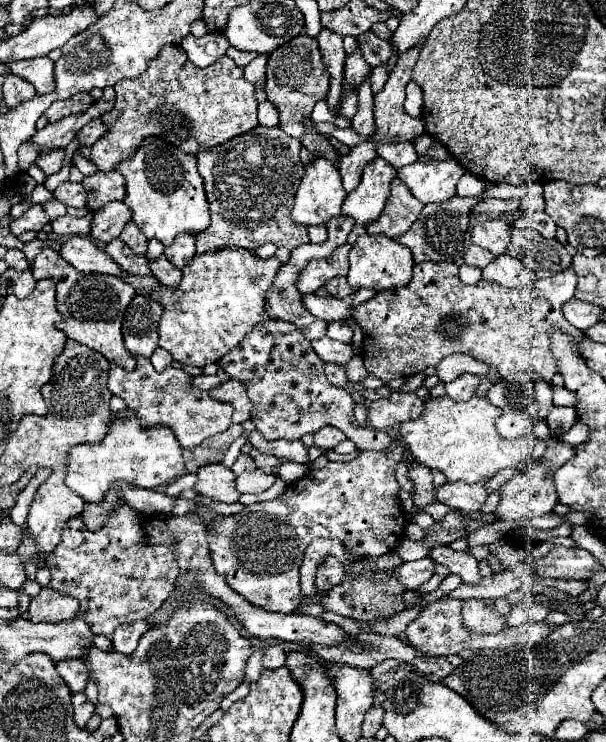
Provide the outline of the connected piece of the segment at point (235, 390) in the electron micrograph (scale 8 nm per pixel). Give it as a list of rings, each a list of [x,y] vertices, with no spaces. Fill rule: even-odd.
[[[228,379],[208,393],[210,393],[212,399],[222,399],[222,401],[228,401],[228,403],[234,405],[234,415],[232,415],[234,423],[244,423],[246,419],[250,419],[252,403],[246,395],[244,383],[240,383],[238,379]]]

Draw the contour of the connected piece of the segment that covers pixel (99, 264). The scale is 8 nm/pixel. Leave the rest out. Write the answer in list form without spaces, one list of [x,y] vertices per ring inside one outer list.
[[[70,237],[62,245],[60,253],[70,265],[74,265],[78,271],[84,273],[108,273],[114,277],[124,277],[126,273],[122,271],[120,265],[116,265],[110,255],[102,249],[98,249],[90,239],[86,237]]]

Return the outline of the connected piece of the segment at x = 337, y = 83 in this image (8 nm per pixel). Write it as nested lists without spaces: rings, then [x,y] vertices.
[[[322,29],[318,35],[318,45],[322,51],[322,59],[326,63],[326,71],[330,73],[330,87],[328,87],[328,107],[336,115],[336,103],[340,103],[340,91],[344,83],[344,47],[342,37],[334,35],[332,31]]]

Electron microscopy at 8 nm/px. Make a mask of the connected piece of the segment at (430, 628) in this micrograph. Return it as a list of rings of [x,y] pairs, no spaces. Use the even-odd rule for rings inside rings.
[[[442,597],[438,601],[428,603],[424,607],[424,611],[420,613],[420,619],[412,621],[406,628],[406,637],[408,637],[410,645],[414,645],[418,651],[422,651],[426,655],[440,657],[440,655],[456,655],[464,649],[478,651],[478,649],[506,649],[506,647],[512,647],[512,645],[536,645],[544,637],[548,637],[548,633],[552,631],[548,621],[538,621],[538,623],[528,621],[528,623],[522,623],[518,627],[510,627],[510,629],[496,633],[496,635],[470,633],[462,627],[460,607],[462,607],[462,601],[452,599],[452,597]]]

